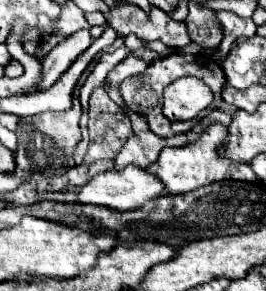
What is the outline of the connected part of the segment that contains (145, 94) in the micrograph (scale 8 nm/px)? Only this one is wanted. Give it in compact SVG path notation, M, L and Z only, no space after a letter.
M171 54L171 56L165 56L165 58L159 58L159 60L151 62L143 74L137 74L137 76L131 76L131 78L123 80L123 84L121 84L121 96L123 96L125 104L127 104L131 110L135 110L135 112L139 112L139 114L145 116L145 120L147 120L151 132L155 132L157 136L163 136L163 138L171 138L171 136L175 136L175 134L187 132L187 130L189 130L189 124L193 124L193 122L171 122L171 120L167 120L167 118L163 116L163 112L161 112L163 90L165 90L165 86L169 86L169 84L175 82L177 78L183 78L183 76L189 76L189 74L201 78L205 84L211 86L211 90L213 90L213 94L215 94L215 104L213 104L213 106L215 106L217 110L223 110L223 112L227 112L227 114L235 114L235 112L237 112L235 106L229 106L229 104L221 98L221 90L223 90L223 86L225 86L225 74L223 74L221 66L219 66L217 62L213 64L211 60L201 60L201 58L197 58L197 54L195 54L195 56L193 56L193 54Z

